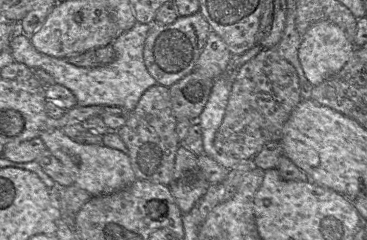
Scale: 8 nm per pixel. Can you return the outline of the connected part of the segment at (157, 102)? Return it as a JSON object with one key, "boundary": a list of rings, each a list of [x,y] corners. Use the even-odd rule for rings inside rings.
{"boundary":[[[159,84],[149,88],[131,112],[126,124],[117,131],[128,149],[128,156],[137,180],[160,183],[169,187],[176,152],[180,147],[176,126],[170,89]]]}

